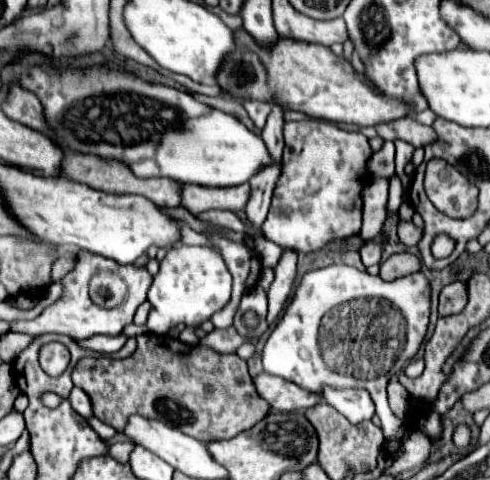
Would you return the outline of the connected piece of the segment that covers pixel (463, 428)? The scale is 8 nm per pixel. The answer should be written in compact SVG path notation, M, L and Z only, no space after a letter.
M458 424L456 430L454 430L454 444L456 444L456 448L468 448L470 440L472 440L470 426L468 424Z

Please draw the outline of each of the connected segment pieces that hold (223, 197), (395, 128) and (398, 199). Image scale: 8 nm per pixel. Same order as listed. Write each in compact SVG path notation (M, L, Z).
M198 184L182 186L182 206L192 214L208 210L230 210L234 214L242 212L250 200L250 184L232 186L226 190L214 190Z
M406 116L402 120L394 120L390 124L378 124L376 132L384 140L404 140L416 148L424 148L436 140L436 132L432 126L420 124L414 116Z
M394 176L390 180L390 194L388 194L388 204L386 204L386 210L388 210L388 216L398 212L398 206L402 204L402 196L404 196L404 186L400 182L398 176Z

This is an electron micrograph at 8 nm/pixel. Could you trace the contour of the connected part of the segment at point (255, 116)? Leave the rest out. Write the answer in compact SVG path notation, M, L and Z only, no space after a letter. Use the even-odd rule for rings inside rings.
M244 100L242 106L246 108L248 116L252 118L252 122L258 126L258 128L264 128L266 124L266 118L272 110L272 104L270 102L260 102L260 100Z

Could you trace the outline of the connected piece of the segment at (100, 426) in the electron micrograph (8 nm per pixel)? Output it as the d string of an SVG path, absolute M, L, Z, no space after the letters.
M90 418L88 424L90 424L90 426L92 426L92 428L94 428L94 430L104 438L104 440L110 440L110 438L116 434L116 430L114 430L112 426L106 426L106 424L100 422L98 418Z

